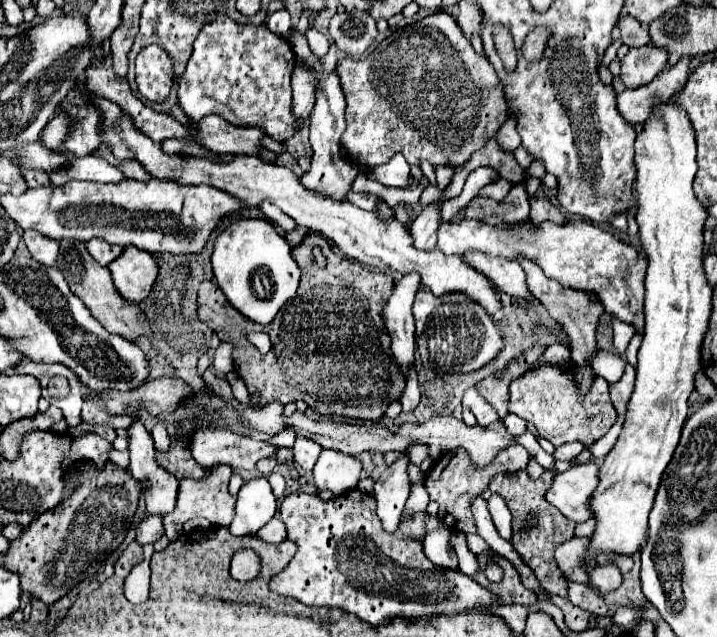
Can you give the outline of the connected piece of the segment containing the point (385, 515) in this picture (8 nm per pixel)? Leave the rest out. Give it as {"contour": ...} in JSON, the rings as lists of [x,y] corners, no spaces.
{"contour":[[[403,453],[387,471],[377,479],[371,495],[377,499],[377,515],[387,531],[395,531],[409,497],[409,477],[407,477],[409,453]]]}

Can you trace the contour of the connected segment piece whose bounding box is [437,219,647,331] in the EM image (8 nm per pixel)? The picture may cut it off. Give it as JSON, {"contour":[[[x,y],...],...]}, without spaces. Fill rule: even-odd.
{"contour":[[[463,219],[459,223],[443,223],[439,227],[437,247],[445,255],[463,255],[469,249],[477,249],[489,255],[515,259],[517,253],[523,253],[539,263],[547,277],[553,277],[561,285],[573,289],[597,293],[607,313],[633,325],[637,331],[643,331],[645,287],[641,287],[641,281],[645,279],[647,271],[647,257],[643,257],[631,243],[621,241],[613,233],[603,231],[593,223],[571,221],[565,225],[555,225],[551,221],[545,221],[539,227],[535,227],[533,223],[521,227],[489,227],[473,219]]]}

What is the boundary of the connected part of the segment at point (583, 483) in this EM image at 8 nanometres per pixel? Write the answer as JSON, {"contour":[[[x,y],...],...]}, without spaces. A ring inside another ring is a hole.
{"contour":[[[589,461],[575,465],[565,473],[557,473],[553,487],[547,491],[547,501],[555,505],[565,517],[583,523],[591,517],[591,493],[599,483],[599,467]]]}

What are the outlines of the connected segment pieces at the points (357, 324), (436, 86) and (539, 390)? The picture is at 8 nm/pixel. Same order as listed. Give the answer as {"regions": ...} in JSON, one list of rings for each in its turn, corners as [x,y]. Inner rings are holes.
{"regions":[[[[309,233],[303,243],[293,249],[293,257],[301,269],[301,283],[295,297],[283,305],[271,325],[259,325],[243,317],[225,299],[215,281],[203,281],[199,287],[199,319],[207,323],[221,341],[235,345],[235,369],[249,393],[259,393],[259,405],[271,401],[283,405],[305,401],[307,407],[319,415],[377,421],[389,401],[399,399],[405,387],[405,377],[401,377],[395,367],[389,333],[379,313],[385,297],[375,295],[379,303],[369,303],[371,291],[393,289],[391,277],[337,255],[317,233]],[[315,245],[321,247],[327,259],[325,267],[319,267],[313,257]],[[253,331],[263,331],[271,337],[273,347],[267,355],[261,355],[261,351],[245,339]]],[[[447,11],[431,13],[419,23],[407,25],[403,31],[393,33],[393,37],[383,39],[375,49],[375,61],[377,63],[363,63],[363,59],[345,57],[337,65],[337,75],[341,77],[341,87],[347,99],[347,129],[341,143],[345,145],[351,161],[359,163],[361,169],[383,165],[395,153],[403,153],[407,163],[427,159],[433,165],[463,165],[489,137],[495,137],[497,129],[507,119],[505,95],[495,69],[487,57],[473,51],[455,17]]],[[[545,365],[533,373],[525,373],[519,379],[515,379],[509,391],[509,411],[531,423],[535,431],[547,441],[551,441],[555,447],[571,441],[581,441],[583,437],[597,441],[611,429],[611,425],[617,419],[617,413],[609,401],[609,383],[603,381],[603,377],[597,377],[593,381],[591,391],[579,399],[577,385],[571,377],[571,367]]]]}

